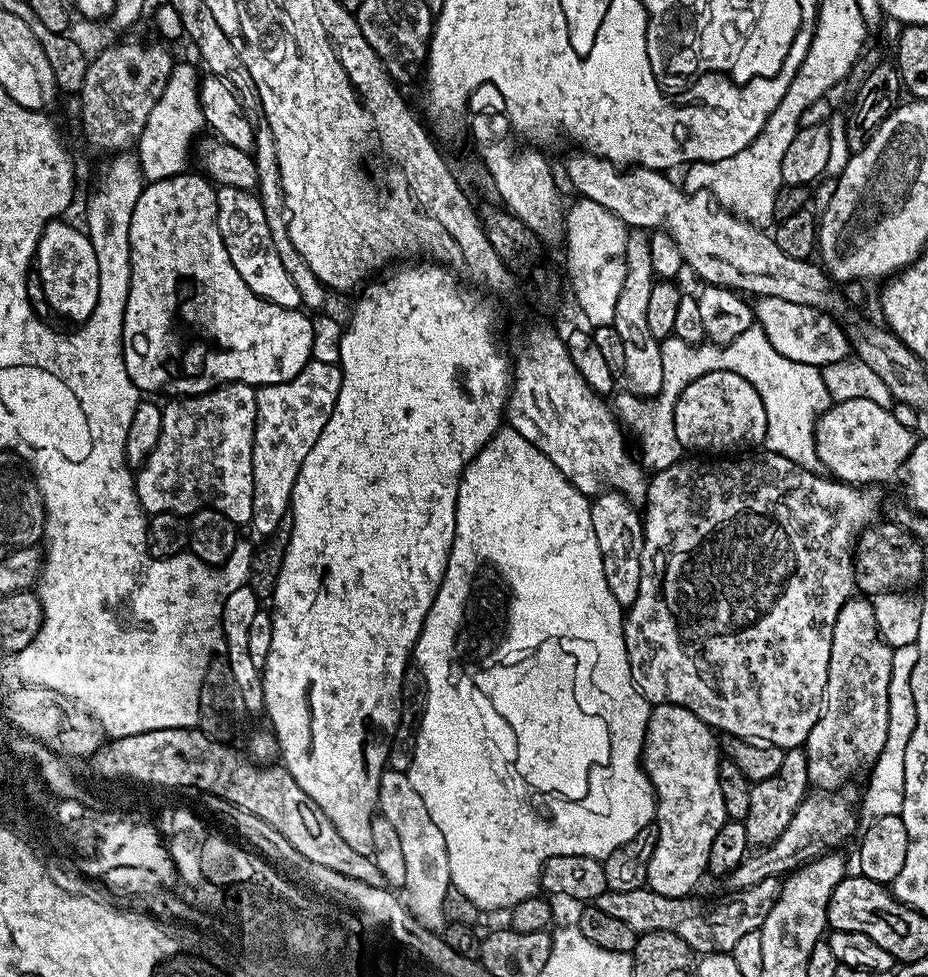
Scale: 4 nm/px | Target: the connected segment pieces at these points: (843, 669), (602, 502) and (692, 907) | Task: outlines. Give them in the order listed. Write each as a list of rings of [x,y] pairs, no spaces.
[[[871,599],[846,601],[842,610],[838,610],[838,622],[834,622],[824,707],[806,745],[808,783],[813,789],[843,789],[840,787],[855,772],[871,769],[882,754],[893,731],[890,726],[892,654],[893,649],[880,639],[876,629]]]
[[[605,490],[591,501],[590,518],[594,526],[594,538],[598,538],[598,550],[602,550],[602,570],[606,570],[606,586],[621,606],[627,606],[638,598],[638,582],[642,574],[640,555],[644,541],[644,522],[637,505],[620,492]]]
[[[771,876],[749,888],[729,891],[729,896],[724,896],[713,904],[703,904],[697,898],[687,896],[666,898],[645,886],[638,890],[604,892],[595,900],[594,906],[614,918],[619,918],[621,922],[626,922],[626,926],[630,926],[630,930],[637,934],[669,932],[678,934],[678,938],[682,938],[682,942],[686,942],[686,946],[690,946],[697,954],[730,954],[745,934],[758,932],[764,925],[766,914],[770,914],[770,910],[774,910],[778,902],[781,883],[781,877]]]

